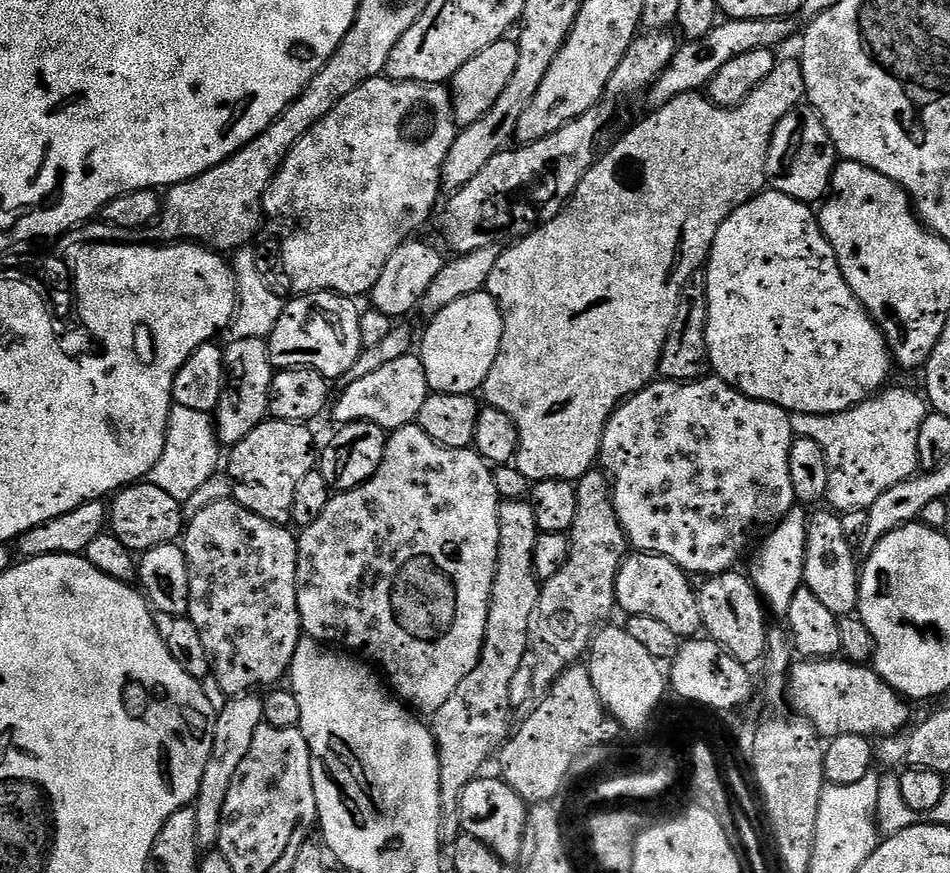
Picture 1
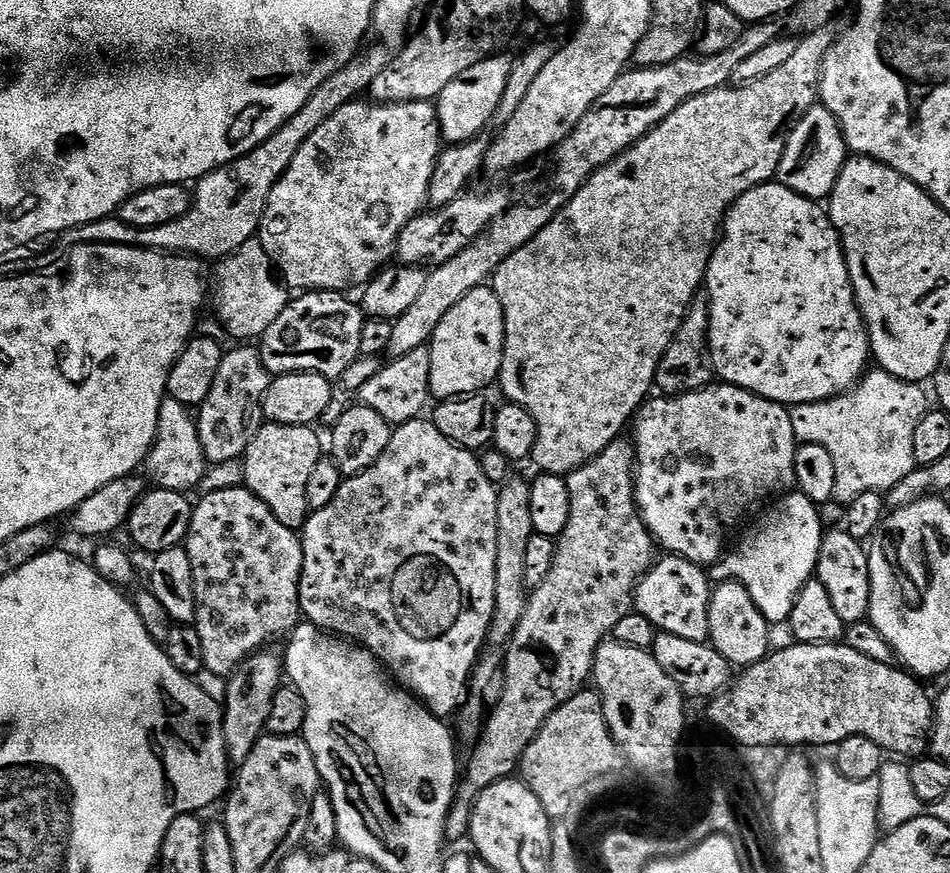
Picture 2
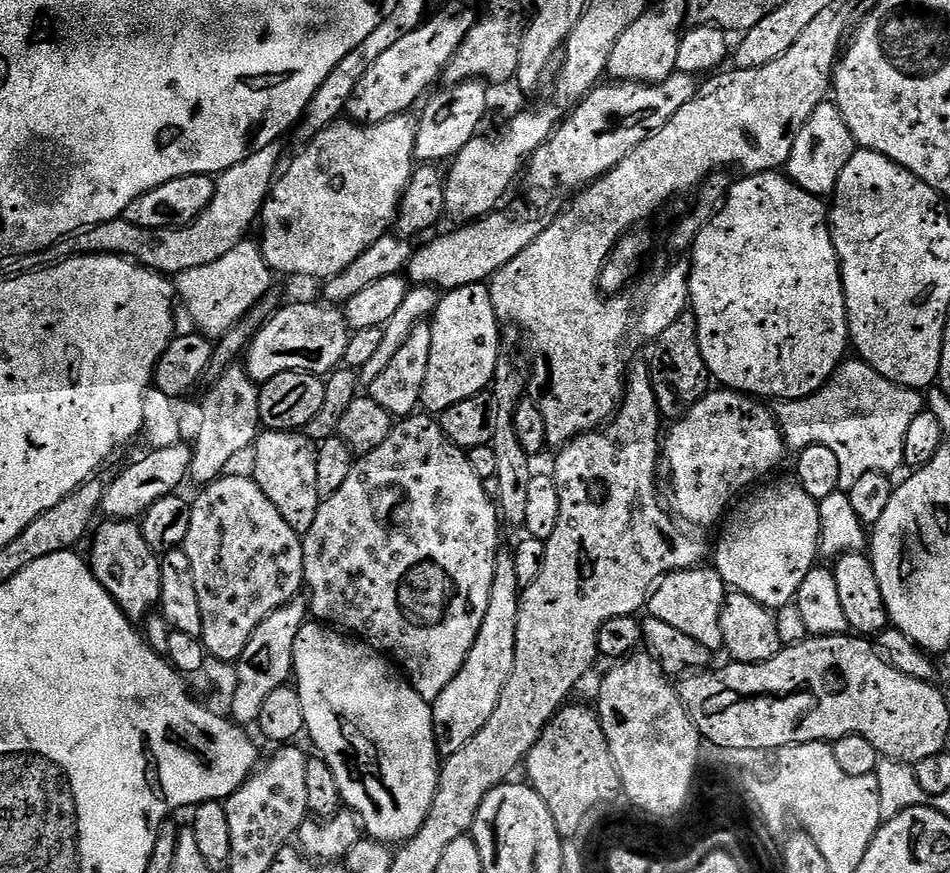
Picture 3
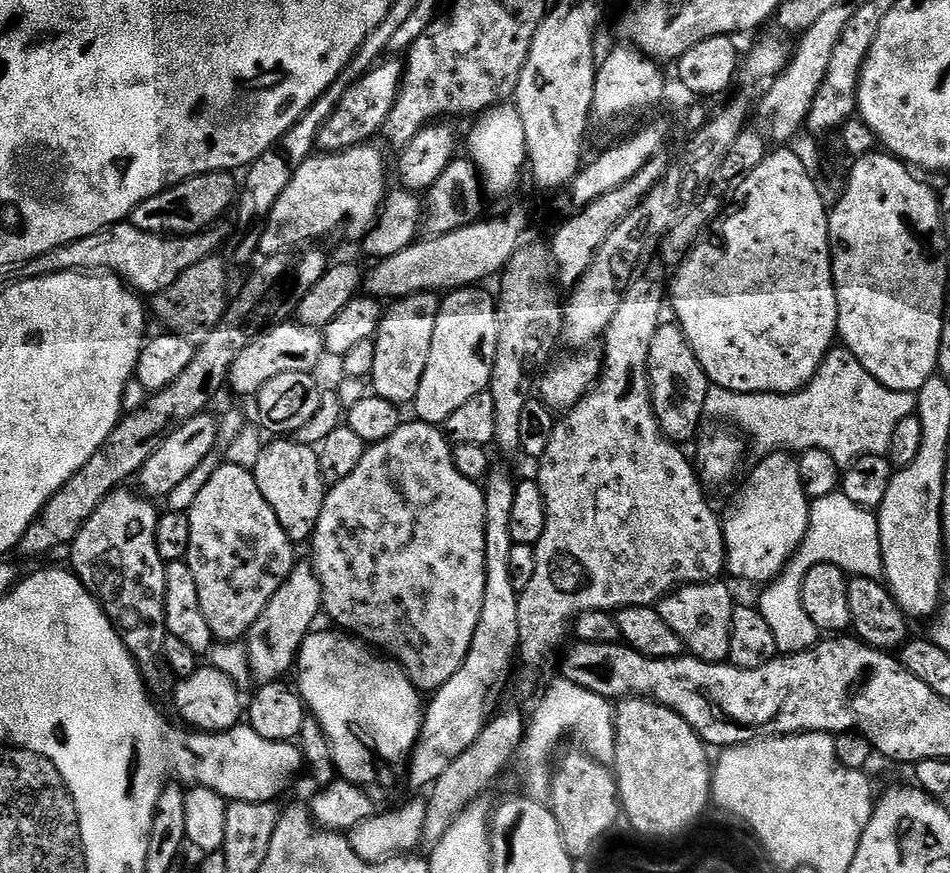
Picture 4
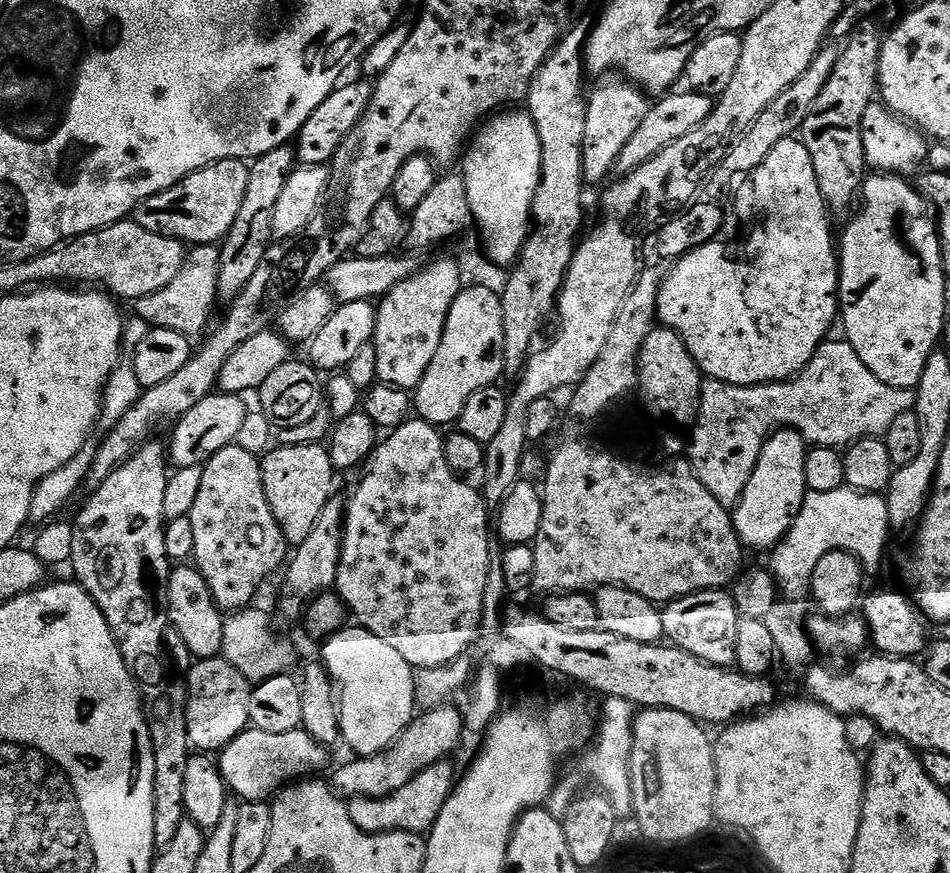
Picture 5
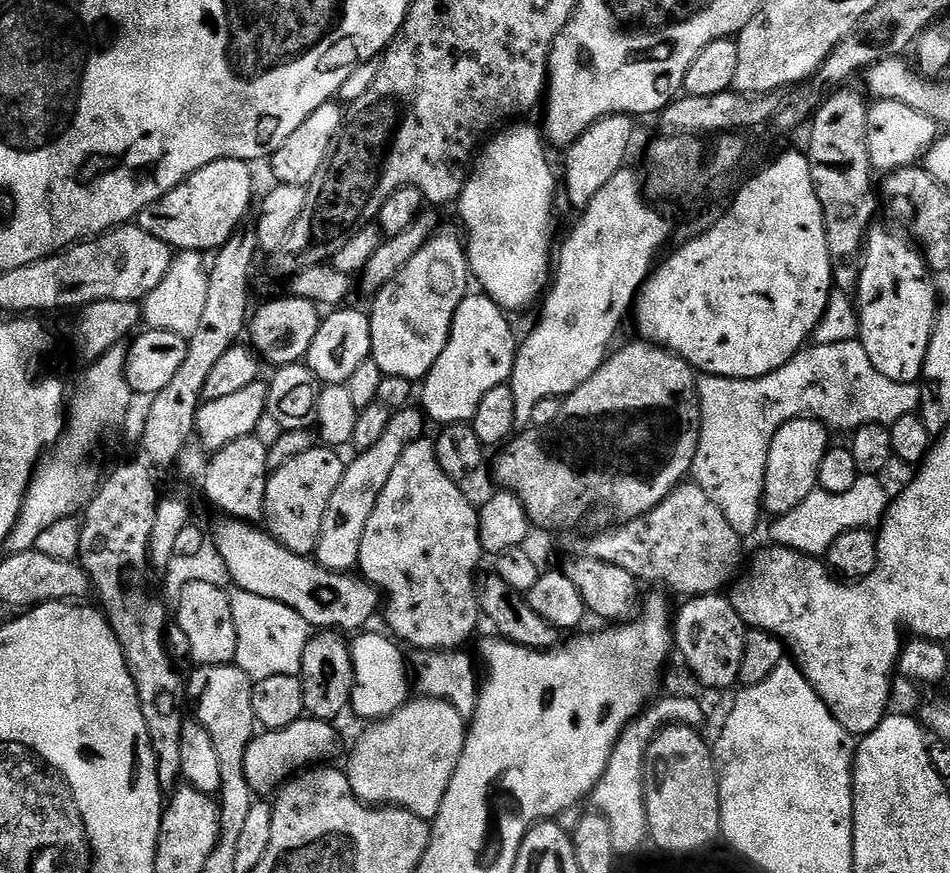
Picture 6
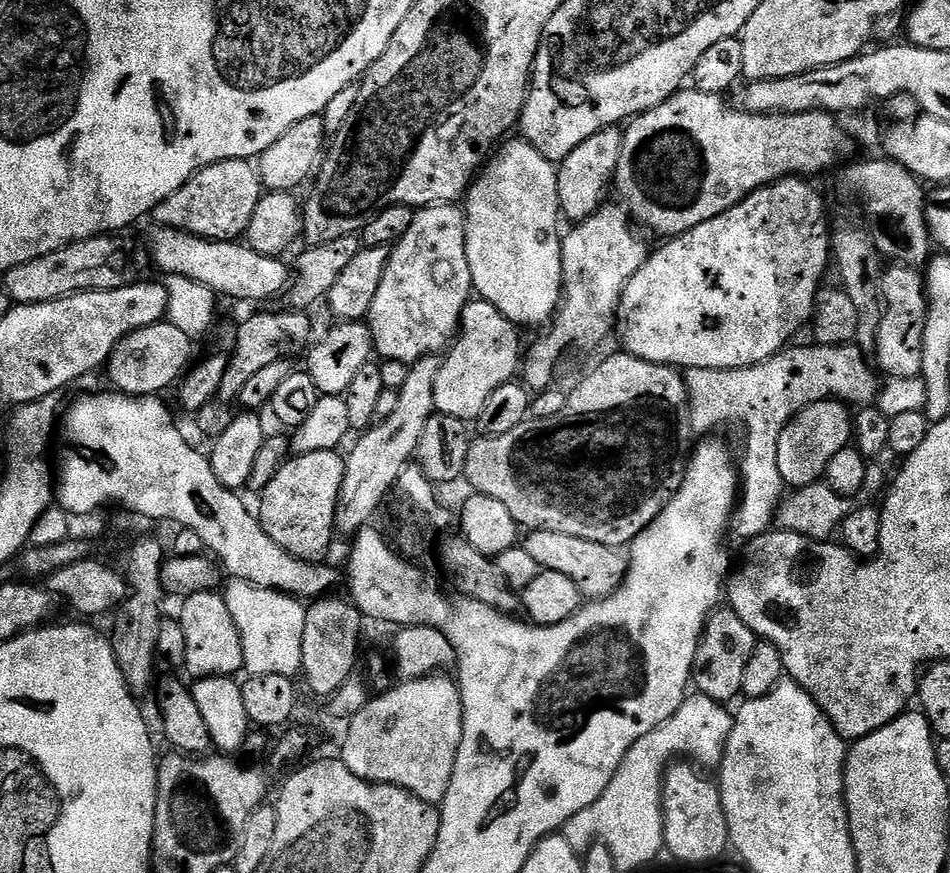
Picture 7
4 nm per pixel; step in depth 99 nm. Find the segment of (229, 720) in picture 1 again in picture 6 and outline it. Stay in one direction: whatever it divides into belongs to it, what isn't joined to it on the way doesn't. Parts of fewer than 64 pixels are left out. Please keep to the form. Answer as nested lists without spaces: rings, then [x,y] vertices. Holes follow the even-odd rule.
[[[419,407],[395,409],[388,417],[388,425],[382,438],[378,438],[374,446],[356,454],[353,460],[347,461],[342,480],[338,482],[334,494],[330,494],[330,502],[322,514],[322,528],[314,553],[315,563],[321,568],[326,568],[329,572],[347,573],[348,567],[356,564],[362,534],[366,522],[370,520],[374,502],[378,500],[378,494],[382,492],[382,486],[390,476],[390,470],[396,465],[406,446],[425,435],[424,424],[426,425],[426,417]]]

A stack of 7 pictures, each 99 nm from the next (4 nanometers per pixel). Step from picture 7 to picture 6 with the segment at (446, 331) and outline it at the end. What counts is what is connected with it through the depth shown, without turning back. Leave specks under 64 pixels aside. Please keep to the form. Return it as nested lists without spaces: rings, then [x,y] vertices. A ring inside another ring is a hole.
[[[443,232],[431,236],[371,301],[368,318],[372,339],[370,359],[386,376],[423,381],[438,360],[438,354],[448,345],[454,314],[464,297],[469,295],[470,269],[465,245],[461,237],[459,240]]]

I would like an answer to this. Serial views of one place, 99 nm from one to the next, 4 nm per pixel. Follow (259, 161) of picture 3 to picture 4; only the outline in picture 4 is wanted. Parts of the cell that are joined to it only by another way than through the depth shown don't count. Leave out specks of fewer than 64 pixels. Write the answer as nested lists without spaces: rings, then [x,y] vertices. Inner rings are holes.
[[[130,222],[111,224],[101,232],[78,238],[66,246],[58,246],[38,258],[19,265],[23,279],[45,276],[51,272],[74,272],[77,270],[103,270],[111,272],[142,294],[165,292],[190,266],[196,266],[206,258],[217,255],[229,239],[229,229],[213,226],[195,234],[161,234],[138,230]]]

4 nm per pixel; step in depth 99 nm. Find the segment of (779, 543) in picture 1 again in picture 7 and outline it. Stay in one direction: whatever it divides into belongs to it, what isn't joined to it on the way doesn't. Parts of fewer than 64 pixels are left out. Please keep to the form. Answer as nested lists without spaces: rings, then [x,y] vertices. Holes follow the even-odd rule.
[[[823,400],[804,408],[780,432],[780,441],[776,443],[776,466],[774,469],[777,477],[781,476],[789,485],[789,489],[805,488],[817,483],[823,477],[826,466],[838,450],[849,447],[854,436],[854,416],[847,403],[840,400]]]

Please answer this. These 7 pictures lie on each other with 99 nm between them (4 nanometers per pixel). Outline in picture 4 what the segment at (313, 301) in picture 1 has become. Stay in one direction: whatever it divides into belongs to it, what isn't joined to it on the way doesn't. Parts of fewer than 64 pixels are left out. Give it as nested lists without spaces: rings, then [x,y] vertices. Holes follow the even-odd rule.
[[[299,322],[274,324],[268,331],[253,338],[250,346],[246,346],[246,350],[242,350],[238,358],[234,358],[234,366],[230,366],[228,384],[238,395],[252,398],[262,390],[262,386],[266,386],[266,382],[270,382],[270,378],[278,378],[278,374],[315,373],[323,356],[326,356],[326,349],[321,329],[308,328]]]

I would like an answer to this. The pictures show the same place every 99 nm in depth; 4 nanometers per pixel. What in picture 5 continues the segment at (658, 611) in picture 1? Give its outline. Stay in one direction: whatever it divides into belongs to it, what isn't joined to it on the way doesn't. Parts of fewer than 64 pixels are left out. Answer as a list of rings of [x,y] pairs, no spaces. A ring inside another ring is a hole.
[[[727,591],[695,592],[680,600],[667,601],[660,617],[664,635],[675,647],[686,650],[686,654],[694,654],[694,658],[715,668],[732,668],[735,665],[738,626],[742,617],[736,608],[735,599]]]

